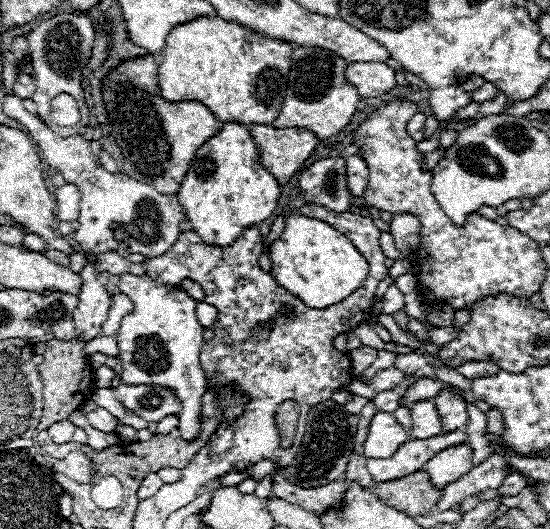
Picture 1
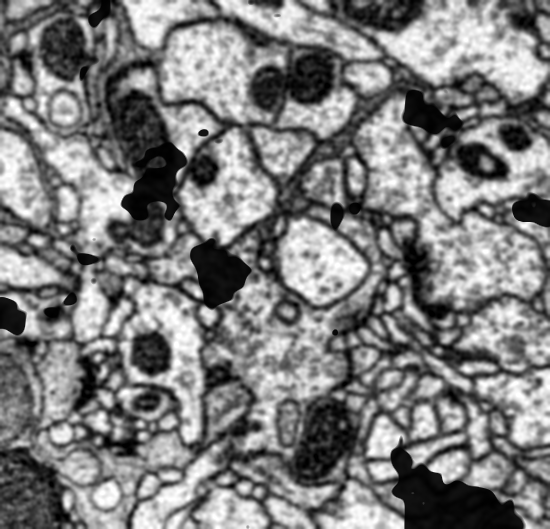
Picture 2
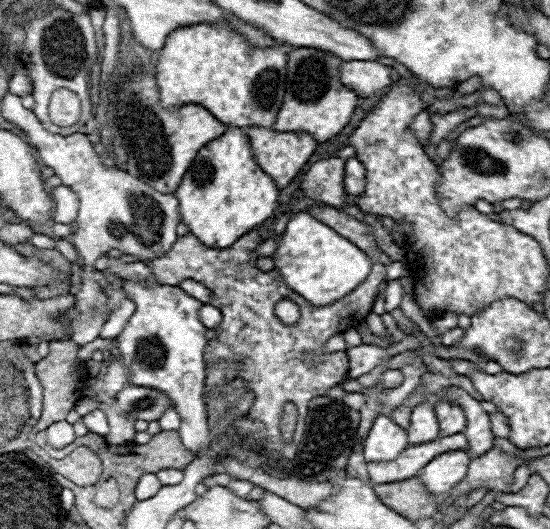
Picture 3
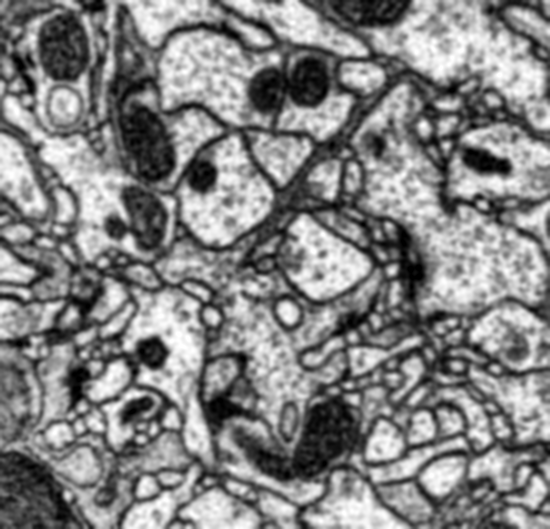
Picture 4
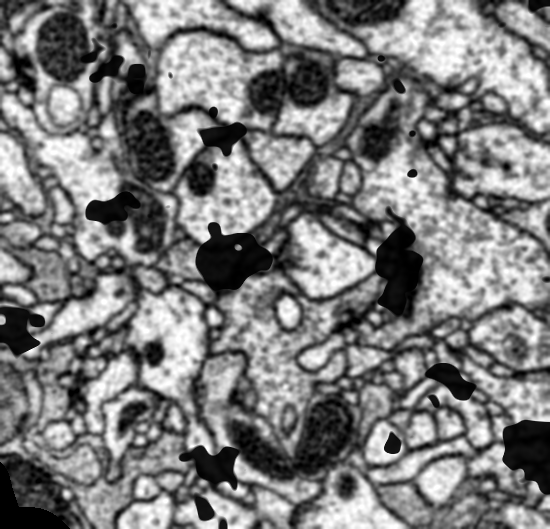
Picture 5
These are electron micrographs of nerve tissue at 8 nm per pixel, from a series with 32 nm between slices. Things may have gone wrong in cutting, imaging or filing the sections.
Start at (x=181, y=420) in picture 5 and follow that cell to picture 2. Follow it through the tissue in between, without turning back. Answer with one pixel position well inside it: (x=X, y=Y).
(x=171, y=422)

